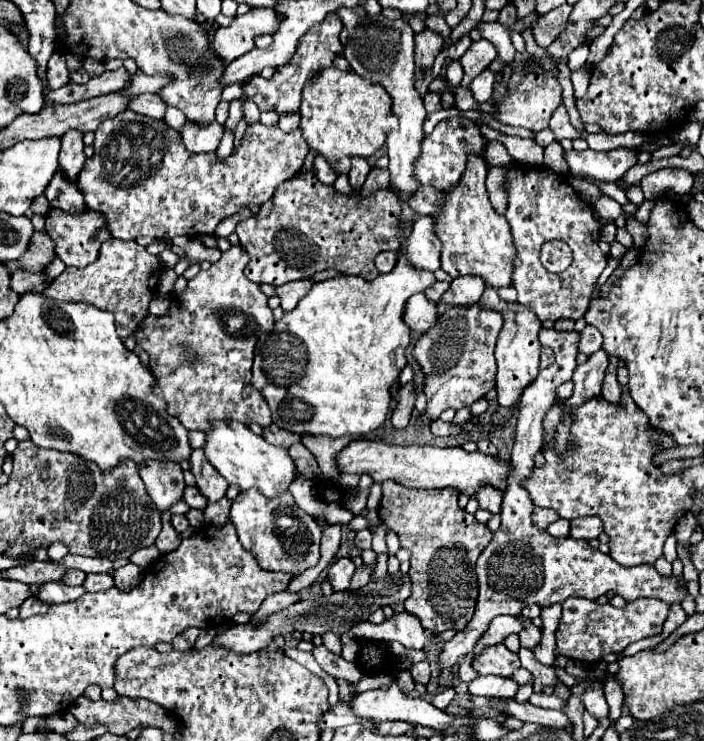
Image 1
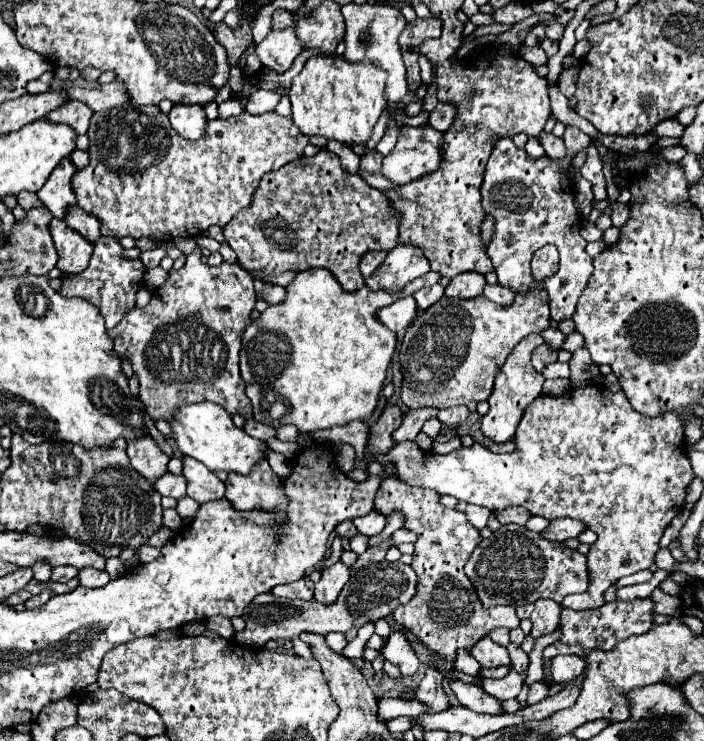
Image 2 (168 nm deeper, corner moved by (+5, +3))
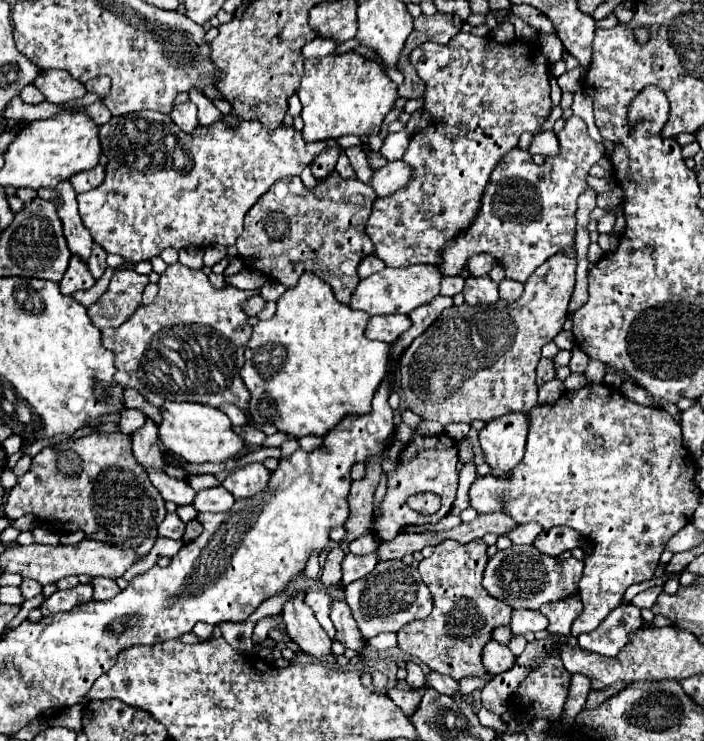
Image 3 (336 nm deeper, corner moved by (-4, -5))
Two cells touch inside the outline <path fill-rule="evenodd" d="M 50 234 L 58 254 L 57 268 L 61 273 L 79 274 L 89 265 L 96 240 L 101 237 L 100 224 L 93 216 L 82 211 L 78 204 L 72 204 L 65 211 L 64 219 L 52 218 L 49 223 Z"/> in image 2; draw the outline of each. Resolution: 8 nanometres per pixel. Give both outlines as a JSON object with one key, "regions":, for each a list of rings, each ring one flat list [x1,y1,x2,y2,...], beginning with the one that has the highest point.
{"regions":[[[76,203,65,211,64,221,69,228,79,232,86,240,90,240,90,243,95,244,96,240,101,237,99,221,82,211]],[[52,218,50,234,58,254,57,268,61,273,79,274,89,265,94,243,65,224,64,219]]]}

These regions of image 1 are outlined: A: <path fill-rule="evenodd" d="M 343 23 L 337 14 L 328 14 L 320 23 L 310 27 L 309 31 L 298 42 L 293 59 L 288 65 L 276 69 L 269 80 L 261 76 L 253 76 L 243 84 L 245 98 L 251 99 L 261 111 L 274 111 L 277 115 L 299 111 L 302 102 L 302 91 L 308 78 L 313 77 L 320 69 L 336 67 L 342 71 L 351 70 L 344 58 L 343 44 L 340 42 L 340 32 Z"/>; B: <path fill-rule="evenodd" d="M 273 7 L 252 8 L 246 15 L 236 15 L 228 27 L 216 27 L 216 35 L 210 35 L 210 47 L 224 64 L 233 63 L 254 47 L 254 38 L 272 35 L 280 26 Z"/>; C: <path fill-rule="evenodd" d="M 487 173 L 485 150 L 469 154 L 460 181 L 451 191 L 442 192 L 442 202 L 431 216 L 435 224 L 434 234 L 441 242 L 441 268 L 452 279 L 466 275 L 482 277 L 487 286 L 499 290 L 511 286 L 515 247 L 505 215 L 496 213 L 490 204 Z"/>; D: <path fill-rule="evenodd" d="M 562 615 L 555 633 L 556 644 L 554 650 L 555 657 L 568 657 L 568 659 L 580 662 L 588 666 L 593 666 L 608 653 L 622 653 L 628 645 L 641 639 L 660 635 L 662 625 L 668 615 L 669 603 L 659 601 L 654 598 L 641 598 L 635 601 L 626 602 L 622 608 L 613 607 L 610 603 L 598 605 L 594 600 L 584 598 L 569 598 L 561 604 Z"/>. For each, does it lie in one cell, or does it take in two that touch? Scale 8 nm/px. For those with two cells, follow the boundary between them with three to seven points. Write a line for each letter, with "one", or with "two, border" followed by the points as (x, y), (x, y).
A: one
B: one
C: one
D: one

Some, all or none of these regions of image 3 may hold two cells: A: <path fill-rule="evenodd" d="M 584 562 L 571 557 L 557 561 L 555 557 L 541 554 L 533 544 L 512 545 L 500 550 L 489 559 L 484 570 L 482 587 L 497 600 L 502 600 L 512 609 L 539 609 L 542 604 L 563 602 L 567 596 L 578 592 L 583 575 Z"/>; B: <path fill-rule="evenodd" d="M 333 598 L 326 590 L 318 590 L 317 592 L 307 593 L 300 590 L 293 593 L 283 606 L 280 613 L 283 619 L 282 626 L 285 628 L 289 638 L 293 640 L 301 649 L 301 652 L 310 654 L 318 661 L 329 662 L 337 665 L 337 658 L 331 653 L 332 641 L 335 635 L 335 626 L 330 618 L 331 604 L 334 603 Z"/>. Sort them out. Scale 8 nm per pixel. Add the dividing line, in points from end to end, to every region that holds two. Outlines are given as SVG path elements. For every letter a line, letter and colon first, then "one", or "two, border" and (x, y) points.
A: one
B: two, border (307, 593), (304, 597), (305, 603), (313, 611), (315, 619), (320, 626), (332, 639)

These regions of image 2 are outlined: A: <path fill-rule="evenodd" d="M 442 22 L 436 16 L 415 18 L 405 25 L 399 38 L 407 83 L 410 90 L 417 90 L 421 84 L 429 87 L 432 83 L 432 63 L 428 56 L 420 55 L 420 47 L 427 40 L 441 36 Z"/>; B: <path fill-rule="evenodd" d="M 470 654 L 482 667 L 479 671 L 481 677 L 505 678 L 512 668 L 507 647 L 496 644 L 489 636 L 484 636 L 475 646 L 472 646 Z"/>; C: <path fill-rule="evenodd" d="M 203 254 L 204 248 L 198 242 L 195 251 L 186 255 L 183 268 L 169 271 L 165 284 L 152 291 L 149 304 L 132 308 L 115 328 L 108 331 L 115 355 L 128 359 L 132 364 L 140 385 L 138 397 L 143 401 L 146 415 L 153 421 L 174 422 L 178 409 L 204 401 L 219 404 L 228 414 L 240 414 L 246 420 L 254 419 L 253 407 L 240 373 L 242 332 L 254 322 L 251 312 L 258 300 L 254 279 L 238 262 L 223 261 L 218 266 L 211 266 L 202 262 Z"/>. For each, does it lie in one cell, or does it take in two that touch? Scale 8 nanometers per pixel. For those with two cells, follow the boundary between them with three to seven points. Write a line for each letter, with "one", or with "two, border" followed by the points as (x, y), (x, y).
A: two, border (420, 55), (417, 62), (422, 83)
B: two, border (509, 665), (498, 665), (490, 668), (482, 667)
C: one

